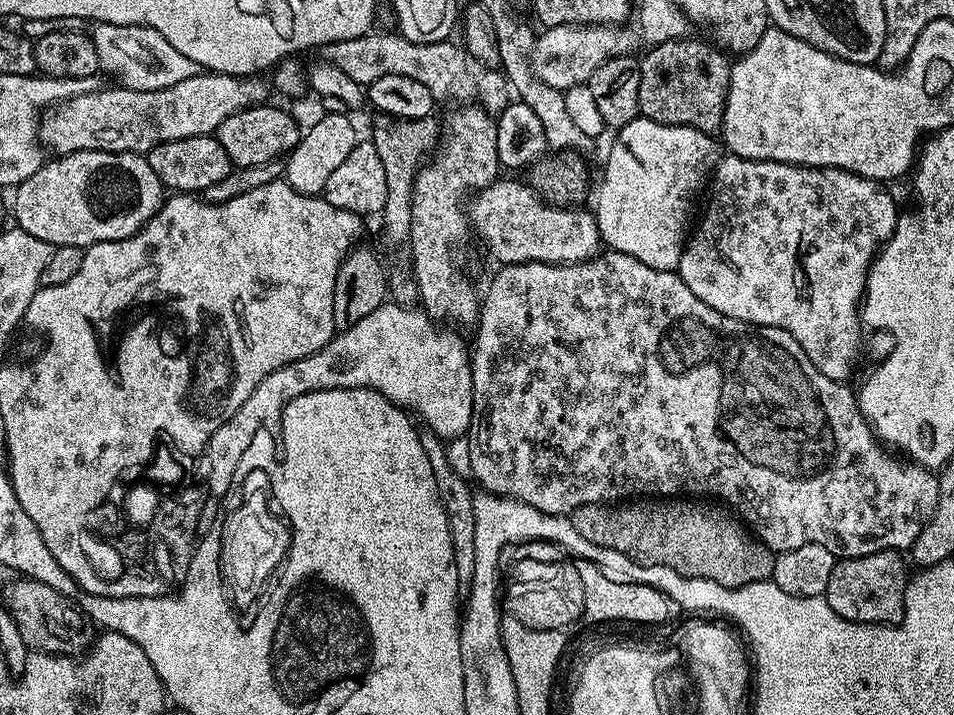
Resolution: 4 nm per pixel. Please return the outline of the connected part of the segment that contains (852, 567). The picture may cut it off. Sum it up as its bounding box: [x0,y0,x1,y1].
[823,550,910,624]

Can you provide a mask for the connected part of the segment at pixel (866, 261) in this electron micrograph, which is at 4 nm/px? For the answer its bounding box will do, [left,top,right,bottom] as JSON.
[678,155,898,382]

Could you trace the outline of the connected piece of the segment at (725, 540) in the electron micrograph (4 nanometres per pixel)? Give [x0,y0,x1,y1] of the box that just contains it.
[570,498,774,588]

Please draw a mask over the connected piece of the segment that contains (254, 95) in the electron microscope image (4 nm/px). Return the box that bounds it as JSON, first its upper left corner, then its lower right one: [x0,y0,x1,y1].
[40,70,270,154]

